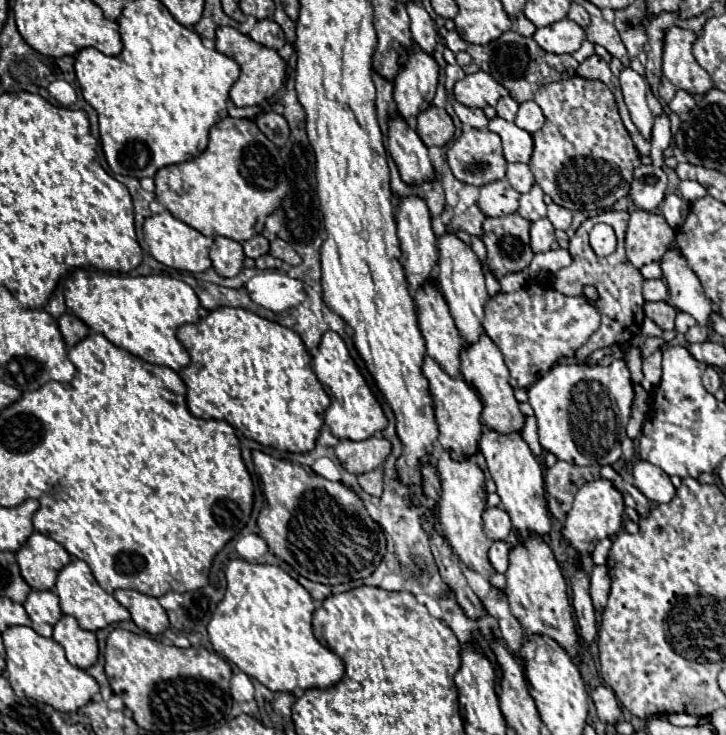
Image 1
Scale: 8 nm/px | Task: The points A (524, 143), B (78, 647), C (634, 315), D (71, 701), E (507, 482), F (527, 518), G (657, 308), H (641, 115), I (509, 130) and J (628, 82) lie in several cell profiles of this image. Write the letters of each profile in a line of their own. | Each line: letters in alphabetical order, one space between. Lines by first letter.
A I
B
C
D
E F
G
H J

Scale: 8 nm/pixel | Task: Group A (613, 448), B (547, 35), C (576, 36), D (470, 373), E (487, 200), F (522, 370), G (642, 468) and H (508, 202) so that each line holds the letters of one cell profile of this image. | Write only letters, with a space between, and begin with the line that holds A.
A
B C
D
E H
F
G

